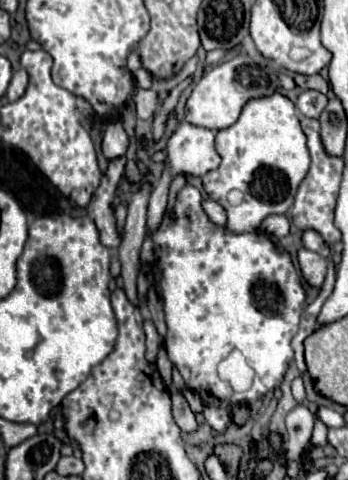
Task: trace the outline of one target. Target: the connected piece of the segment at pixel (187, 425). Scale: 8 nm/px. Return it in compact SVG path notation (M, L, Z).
M172 393L172 413L174 413L174 419L176 419L178 427L180 427L184 433L194 433L194 431L198 429L196 417L194 417L194 413L190 411L188 401L184 399L182 393Z

